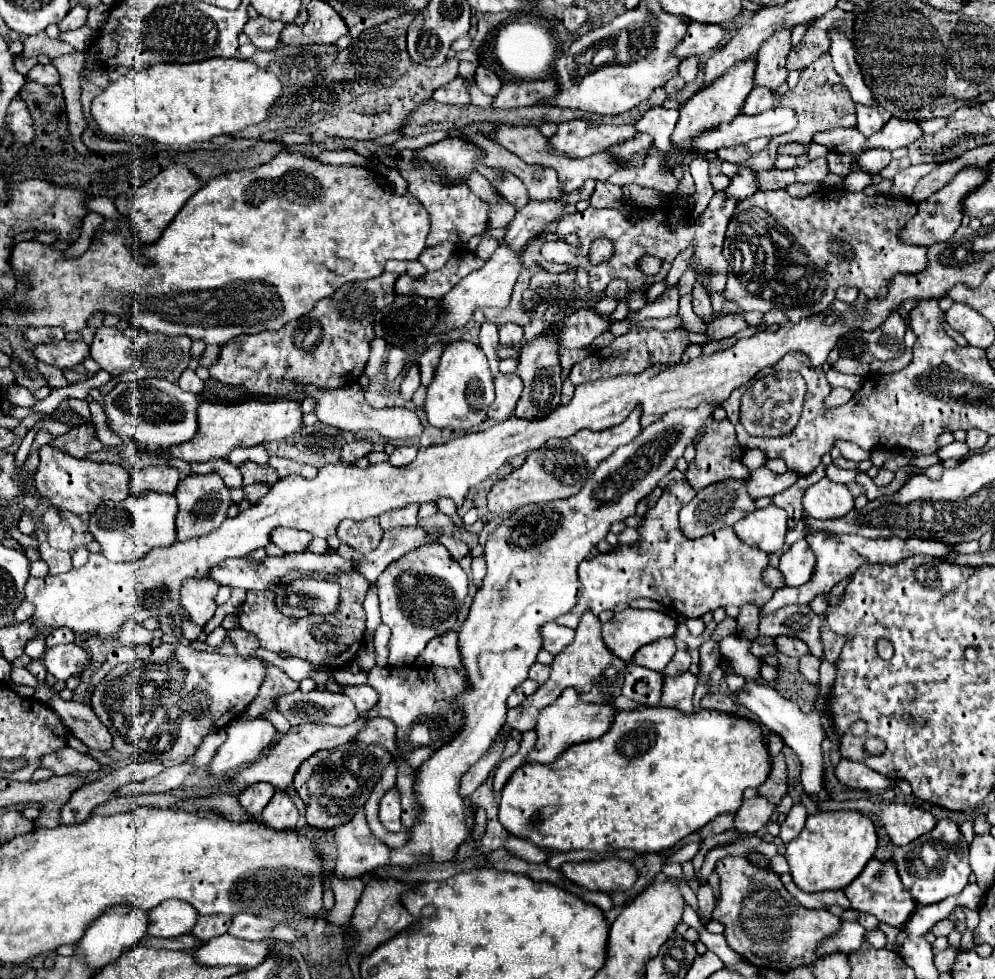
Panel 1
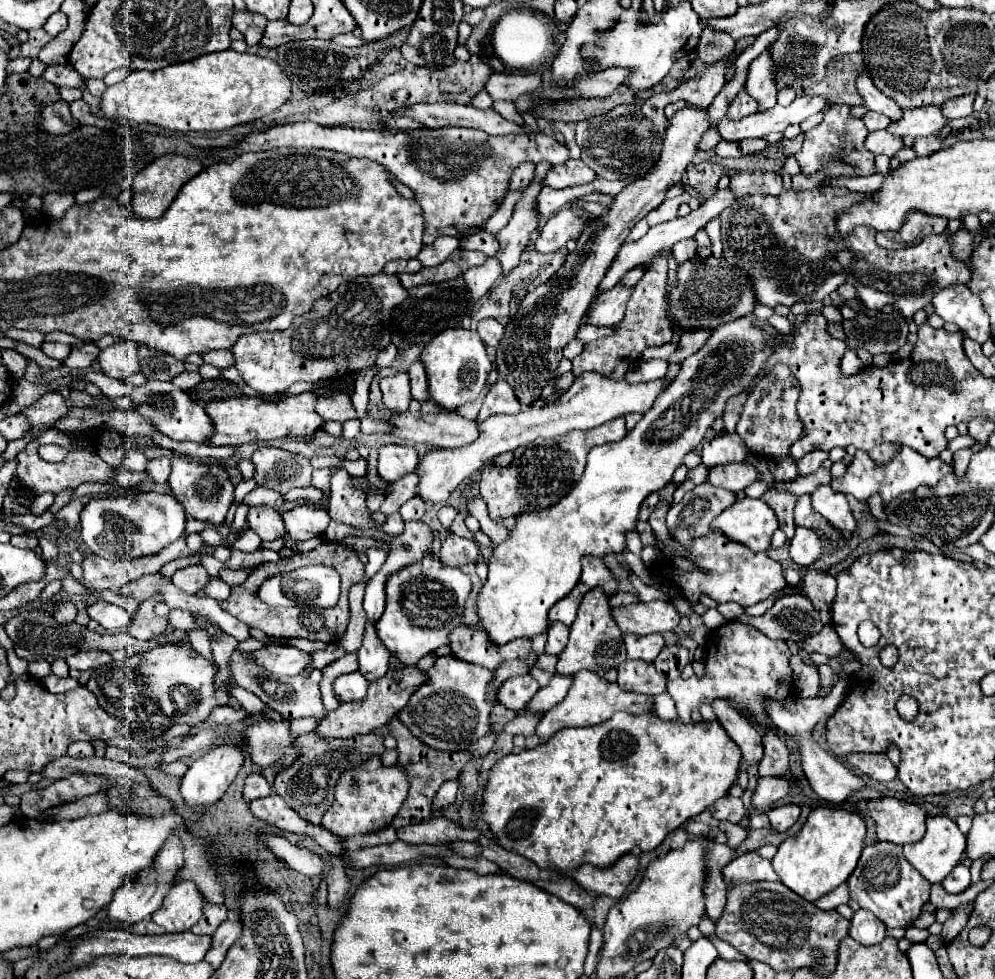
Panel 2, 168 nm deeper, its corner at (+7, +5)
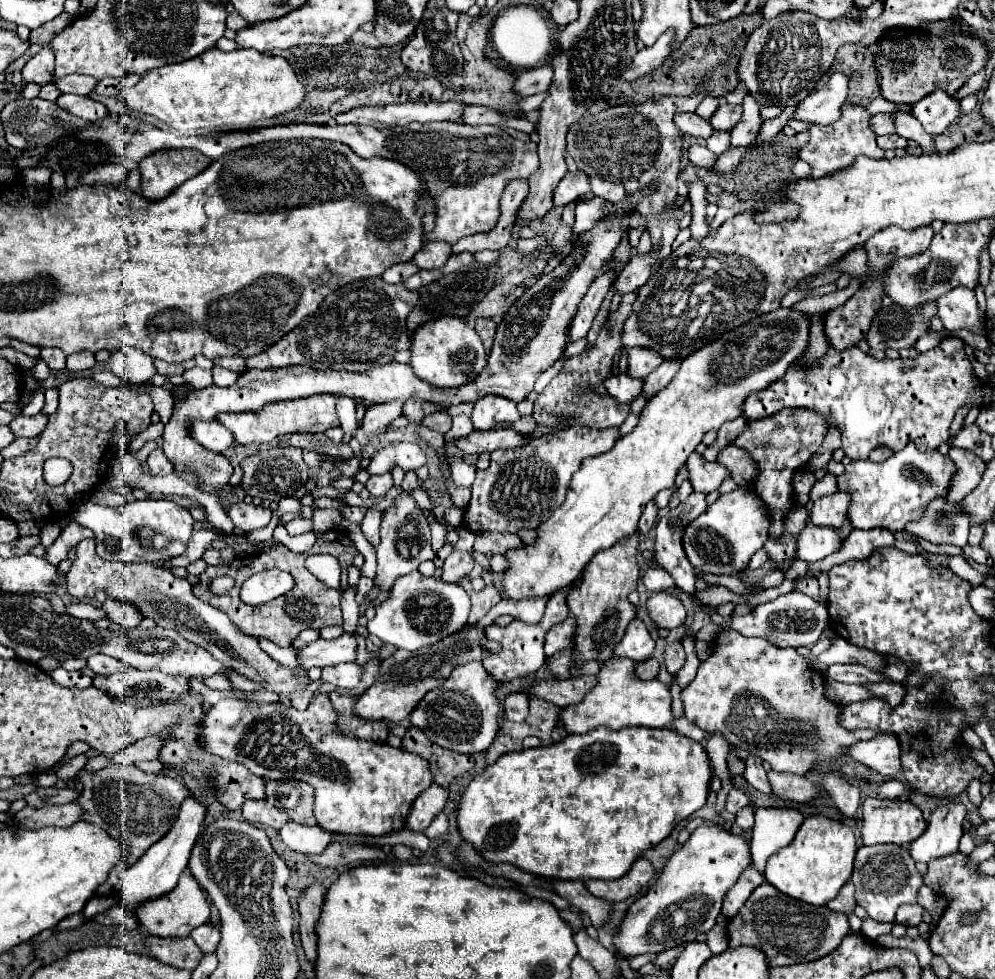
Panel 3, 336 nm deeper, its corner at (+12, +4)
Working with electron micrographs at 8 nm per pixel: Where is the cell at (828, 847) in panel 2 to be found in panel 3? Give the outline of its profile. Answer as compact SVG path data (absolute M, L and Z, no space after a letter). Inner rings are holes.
M810 816L804 820L794 840L768 858L764 876L768 884L778 888L786 896L792 896L814 906L824 906L850 880L854 854L856 842L852 828L836 820L828 820L824 816Z

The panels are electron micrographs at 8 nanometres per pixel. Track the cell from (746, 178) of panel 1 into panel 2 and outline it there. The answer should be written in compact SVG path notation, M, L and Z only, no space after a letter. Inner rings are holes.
M727 187L727 189L717 189L717 191L715 191L705 203L699 205L699 209L691 211L689 215L685 215L685 217L677 217L677 219L673 219L673 221L667 221L667 223L661 223L661 225L651 227L651 229L647 231L647 235L641 237L639 241L623 243L623 247L621 247L621 251L619 251L615 263L611 265L611 269L607 271L605 279L601 281L601 289L611 289L611 287L613 287L613 285L615 285L615 283L617 283L627 271L631 271L631 269L637 267L639 263L649 263L653 257L657 257L657 255L661 255L663 251L671 249L677 241L681 241L681 239L689 239L689 237L695 237L695 233L697 233L699 229L703 229L711 219L715 219L715 217L717 217L725 207L729 207L733 201L735 201L735 197L733 197L733 191L729 191L729 187Z

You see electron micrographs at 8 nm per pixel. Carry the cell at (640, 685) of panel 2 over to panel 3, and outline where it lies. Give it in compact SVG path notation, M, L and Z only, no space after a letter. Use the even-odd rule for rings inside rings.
M648 658L648 660L644 660L644 662L638 664L636 672L638 672L638 676L642 680L652 680L652 678L656 678L658 668L660 668L660 662L656 658Z

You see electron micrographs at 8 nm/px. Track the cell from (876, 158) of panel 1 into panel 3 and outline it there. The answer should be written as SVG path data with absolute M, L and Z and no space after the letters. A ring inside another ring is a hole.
M888 134L888 136L878 136L878 146L884 150L896 150L896 148L906 148L908 140L898 136L898 134Z

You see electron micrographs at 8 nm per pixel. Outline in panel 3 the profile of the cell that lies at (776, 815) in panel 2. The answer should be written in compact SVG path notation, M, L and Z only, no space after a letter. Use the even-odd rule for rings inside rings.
M758 808L752 828L752 864L762 874L768 856L794 840L804 816L794 808Z

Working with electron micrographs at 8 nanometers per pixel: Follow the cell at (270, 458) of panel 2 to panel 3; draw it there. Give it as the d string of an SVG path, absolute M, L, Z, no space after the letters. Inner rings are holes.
M270 448L260 450L258 454L252 454L242 460L242 482L240 486L244 492L256 500L268 500L278 502L280 498L294 496L306 482L308 482L308 466L302 460L302 450L298 448Z

